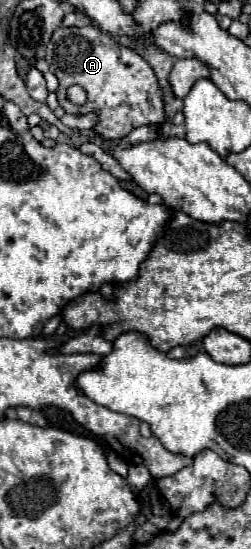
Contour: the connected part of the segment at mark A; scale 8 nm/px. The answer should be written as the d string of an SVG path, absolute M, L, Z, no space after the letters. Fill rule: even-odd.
M87 24L83 28L61 26L55 30L51 42L47 44L45 60L51 72L59 78L59 90L57 90L59 106L67 114L95 112L99 116L99 122L93 126L93 132L99 134L105 142L117 142L139 126L157 126L157 138L165 138L163 90L157 82L153 68L135 50L121 46L109 34L101 32L93 24ZM73 84L85 88L87 104L73 106L67 100L65 92Z

